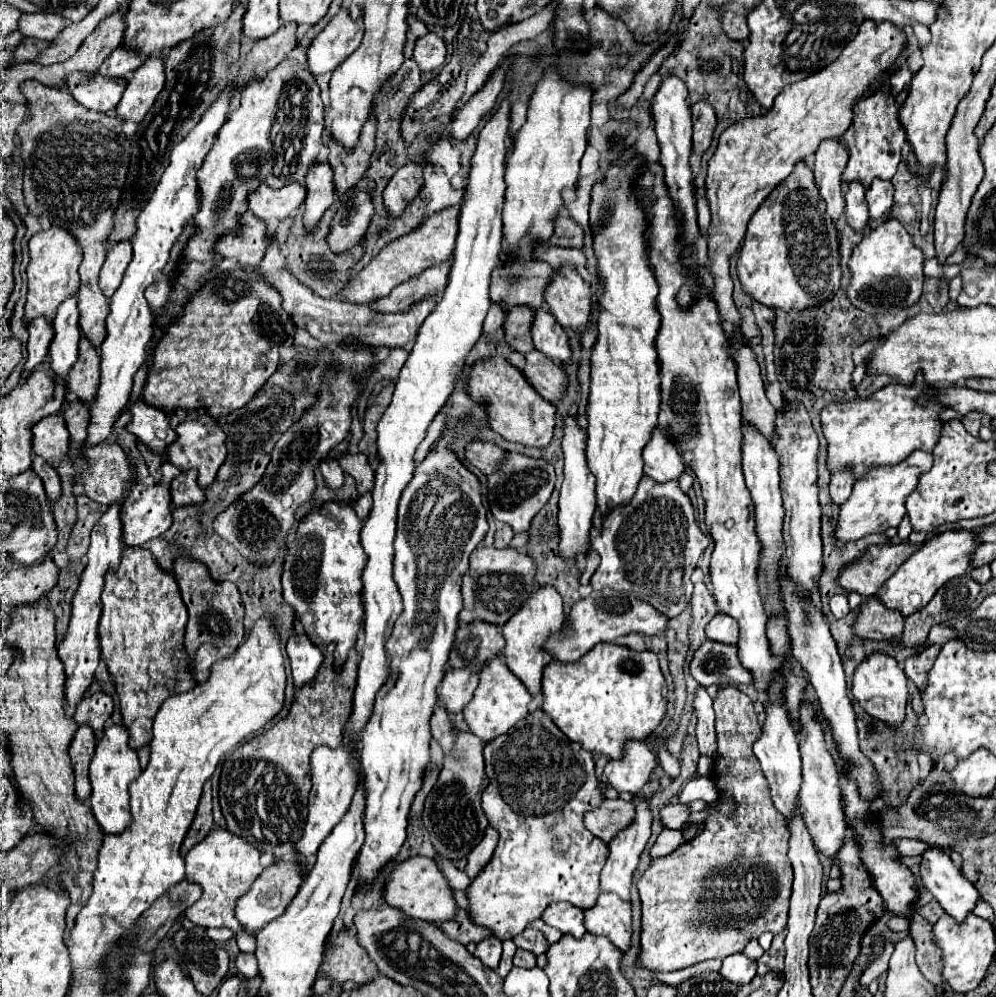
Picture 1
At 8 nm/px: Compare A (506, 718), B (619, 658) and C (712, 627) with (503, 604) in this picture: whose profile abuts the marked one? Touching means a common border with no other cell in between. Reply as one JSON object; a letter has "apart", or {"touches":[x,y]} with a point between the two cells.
{"A":"apart","B":"apart","C":"apart"}

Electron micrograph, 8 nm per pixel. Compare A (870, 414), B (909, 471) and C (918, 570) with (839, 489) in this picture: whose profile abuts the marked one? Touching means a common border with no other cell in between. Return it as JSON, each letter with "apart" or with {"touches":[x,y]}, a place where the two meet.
{"A":{"touches":[844,469]},"B":{"touches":[850,494]},"C":"apart"}

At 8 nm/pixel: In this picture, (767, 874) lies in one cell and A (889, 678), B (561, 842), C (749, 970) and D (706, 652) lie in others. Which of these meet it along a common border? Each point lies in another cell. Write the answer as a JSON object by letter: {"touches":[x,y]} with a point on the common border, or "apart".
{"A":"apart","B":"apart","C":{"touches":[732,954]},"D":{"touches":[728,684]}}

